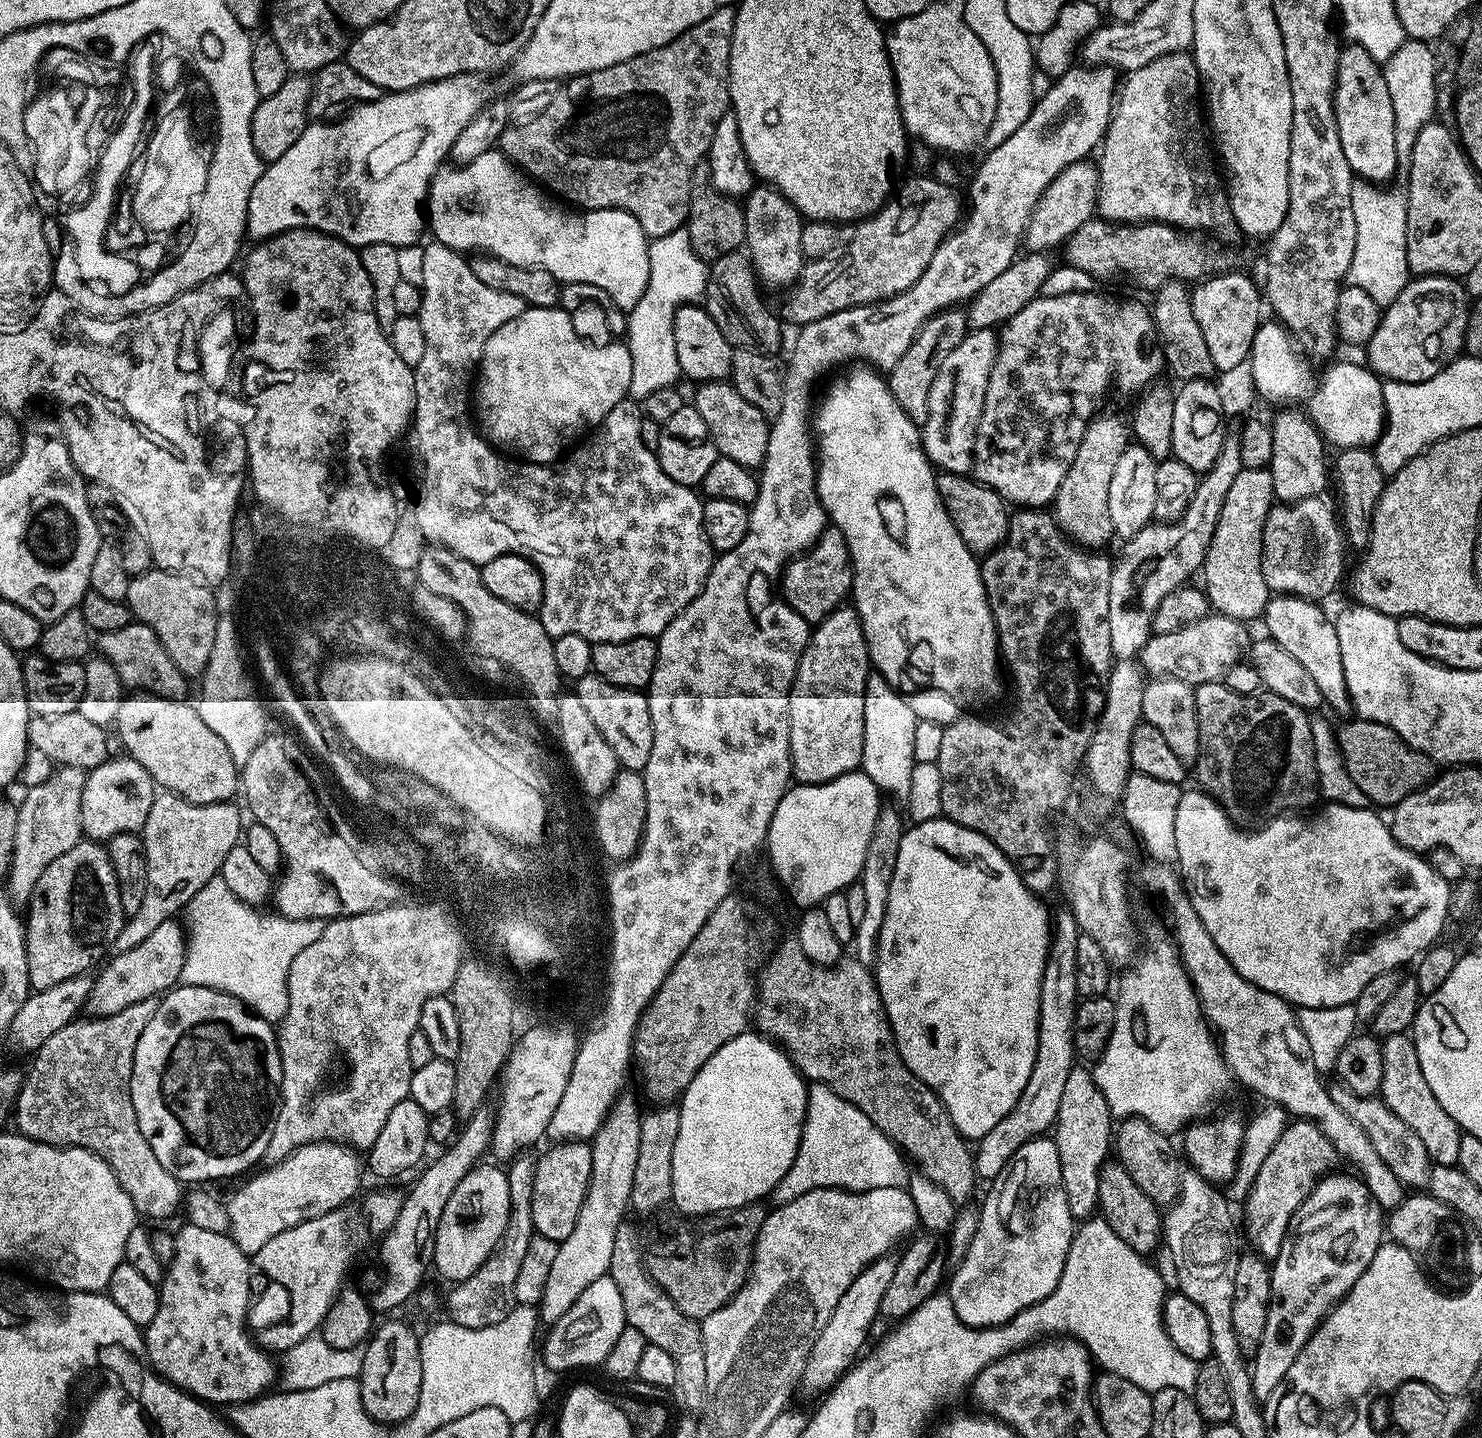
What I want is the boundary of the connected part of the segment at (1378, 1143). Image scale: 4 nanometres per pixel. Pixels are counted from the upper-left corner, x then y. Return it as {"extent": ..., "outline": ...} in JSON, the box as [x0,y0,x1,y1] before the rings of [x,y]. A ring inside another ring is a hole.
{"extent":[1330,1082,1433,1189],"outline":[[[1339,1082],[1333,1085],[1330,1091],[1334,1102],[1338,1102],[1338,1106],[1346,1110],[1346,1114],[1350,1114],[1350,1118],[1354,1118],[1362,1130],[1366,1130],[1366,1138],[1370,1138],[1370,1142],[1374,1142],[1374,1150],[1378,1150],[1378,1158],[1382,1158],[1382,1162],[1394,1170],[1394,1178],[1398,1178],[1405,1189],[1423,1189],[1432,1172],[1433,1162],[1426,1146],[1422,1146],[1422,1138],[1418,1138],[1418,1134],[1414,1134],[1414,1130],[1410,1130],[1410,1126],[1406,1126],[1406,1122],[1402,1122],[1402,1118],[1398,1118],[1398,1114],[1394,1114],[1394,1110],[1390,1110],[1390,1106],[1386,1106],[1383,1100],[1376,1096],[1362,1097],[1354,1094]]]}

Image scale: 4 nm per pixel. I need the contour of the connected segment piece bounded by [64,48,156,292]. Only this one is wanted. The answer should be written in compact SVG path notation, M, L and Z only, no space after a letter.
M144 48L144 52L139 52L134 62L136 63L136 89L130 93L130 101L126 110L127 121L119 135L108 146L106 153L96 158L94 164L94 173L97 176L96 185L94 186L95 195L92 195L88 205L85 205L78 212L70 214L69 219L64 224L66 234L74 238L77 243L78 263L83 275L90 279L101 279L103 282L108 282L116 292L130 290L130 286L133 285L136 278L136 270L129 261L117 259L103 251L101 233L108 217L113 195L117 193L118 182L122 182L122 178L128 172L130 165L135 163L134 142L137 133L140 133L145 108L150 100L156 98L156 92L148 88L148 64L151 64L151 48Z

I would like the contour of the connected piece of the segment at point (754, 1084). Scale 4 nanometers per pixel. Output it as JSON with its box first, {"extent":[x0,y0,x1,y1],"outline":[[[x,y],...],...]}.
{"extent":[671,1030,808,1218],"outline":[[[746,1030],[740,1036],[736,1036],[726,1046],[722,1046],[710,1057],[698,1070],[698,1074],[690,1082],[690,1086],[684,1092],[679,1101],[678,1109],[681,1116],[681,1126],[678,1128],[677,1141],[674,1143],[673,1152],[673,1190],[671,1203],[676,1204],[680,1211],[679,1215],[684,1218],[699,1218],[717,1212],[731,1212],[734,1208],[741,1208],[744,1204],[754,1204],[763,1201],[765,1197],[775,1188],[777,1182],[783,1178],[790,1170],[790,1166],[796,1157],[796,1151],[800,1145],[800,1135],[804,1129],[804,1116],[808,1112],[808,1089],[803,1076],[798,1069],[792,1065],[792,1059],[788,1057],[787,1052],[780,1047],[774,1040],[768,1039],[768,1046],[762,1052],[762,1034],[754,1030]]]}

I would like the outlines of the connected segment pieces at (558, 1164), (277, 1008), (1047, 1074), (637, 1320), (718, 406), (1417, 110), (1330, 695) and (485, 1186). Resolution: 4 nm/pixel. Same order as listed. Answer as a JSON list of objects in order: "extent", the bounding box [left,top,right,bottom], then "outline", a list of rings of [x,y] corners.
[{"extent":[532,1142,592,1242],"outline":[[[556,1142],[551,1147],[536,1161],[532,1213],[536,1235],[559,1242],[574,1231],[574,1222],[578,1222],[578,1212],[582,1210],[590,1182],[592,1145],[588,1142]]]},{"extent":[180,875,326,1026],"outline":[[[216,875],[213,880],[206,882],[206,886],[202,886],[202,890],[198,890],[198,894],[194,894],[194,898],[186,909],[186,915],[188,915],[188,924],[186,923],[188,953],[184,959],[180,978],[181,981],[186,984],[202,986],[203,988],[213,988],[219,992],[228,992],[232,996],[238,997],[238,999],[241,1000],[247,1008],[251,1008],[257,1016],[261,1016],[261,1018],[268,1021],[269,1024],[276,1026],[279,1025],[286,1014],[286,1006],[288,1005],[288,971],[290,970],[291,962],[302,952],[304,947],[310,946],[312,942],[317,941],[317,939],[321,937],[326,924],[323,920],[288,920],[279,914],[267,916],[266,913],[260,911],[264,910],[257,910],[251,904],[243,904],[243,902],[232,893],[230,886],[226,886],[226,882],[220,875]]]},{"extent":[973,908,1082,1179],"outline":[[[1062,908],[1052,918],[1052,940],[1048,947],[1046,970],[1043,971],[1042,987],[1039,991],[1038,1050],[1035,1052],[1034,1067],[1030,1078],[1023,1086],[1014,1110],[997,1126],[988,1130],[977,1141],[973,1160],[979,1179],[997,1179],[1007,1167],[1013,1154],[1026,1142],[1045,1135],[1056,1123],[1059,1103],[1062,1102],[1063,1087],[1069,1072],[1076,1066],[1076,1051],[1073,1046],[1073,1024],[1079,1001],[1075,981],[1075,951],[1078,938],[1082,935],[1077,919],[1069,908]]]},{"extent":[608,1220,708,1412],"outline":[[[625,1220],[618,1226],[614,1236],[613,1257],[608,1267],[609,1276],[622,1296],[625,1323],[642,1331],[648,1342],[669,1352],[674,1358],[678,1378],[676,1390],[680,1392],[687,1411],[698,1412],[707,1400],[708,1379],[706,1378],[705,1348],[702,1346],[700,1325],[682,1314],[676,1303],[652,1280],[644,1265],[643,1247],[631,1221]]]},{"extent":[694,380,770,470],"outline":[[[714,380],[699,385],[694,406],[702,414],[717,453],[738,462],[738,466],[756,470],[766,458],[770,422],[755,406],[750,406],[731,382]]]},{"extent":[1383,42,1435,166],"outline":[[[1405,42],[1383,65],[1386,86],[1390,90],[1390,102],[1394,102],[1394,142],[1396,163],[1407,166],[1412,157],[1414,142],[1422,134],[1422,126],[1433,123],[1435,104],[1435,58],[1427,43]]]},{"extent":[1262,594,1353,718],"outline":[[[1276,594],[1269,599],[1262,617],[1262,624],[1268,627],[1267,635],[1271,640],[1278,646],[1282,646],[1282,650],[1286,650],[1286,654],[1291,654],[1309,672],[1310,678],[1314,678],[1314,683],[1317,684],[1318,690],[1322,690],[1324,704],[1327,707],[1332,707],[1338,715],[1344,716],[1340,718],[1348,718],[1353,715],[1352,699],[1346,686],[1346,670],[1342,670],[1342,649],[1338,646],[1336,625],[1320,607],[1319,603],[1304,600],[1301,596]]]},{"extent":[432,1166,510,1282],"outline":[[[477,1166],[458,1182],[458,1190],[450,1194],[450,1202],[442,1210],[432,1247],[432,1264],[448,1282],[465,1280],[496,1250],[496,1245],[508,1229],[510,1186],[503,1167]]]}]

